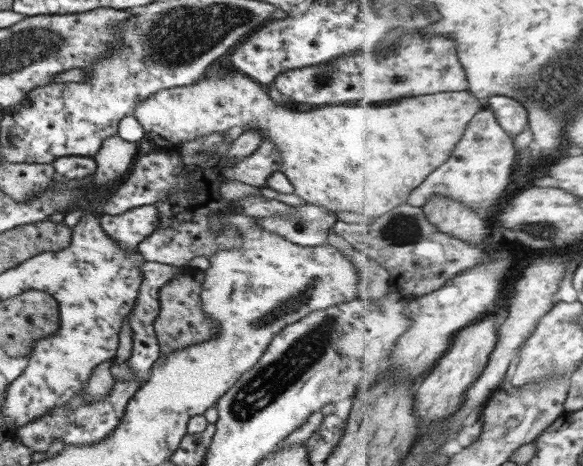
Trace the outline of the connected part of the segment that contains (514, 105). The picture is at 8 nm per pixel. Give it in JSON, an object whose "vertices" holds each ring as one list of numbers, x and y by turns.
{"vertices":[[496,96,491,98,490,105,500,118,501,125,508,130,512,136,525,133,530,125,528,106,516,98]]}

